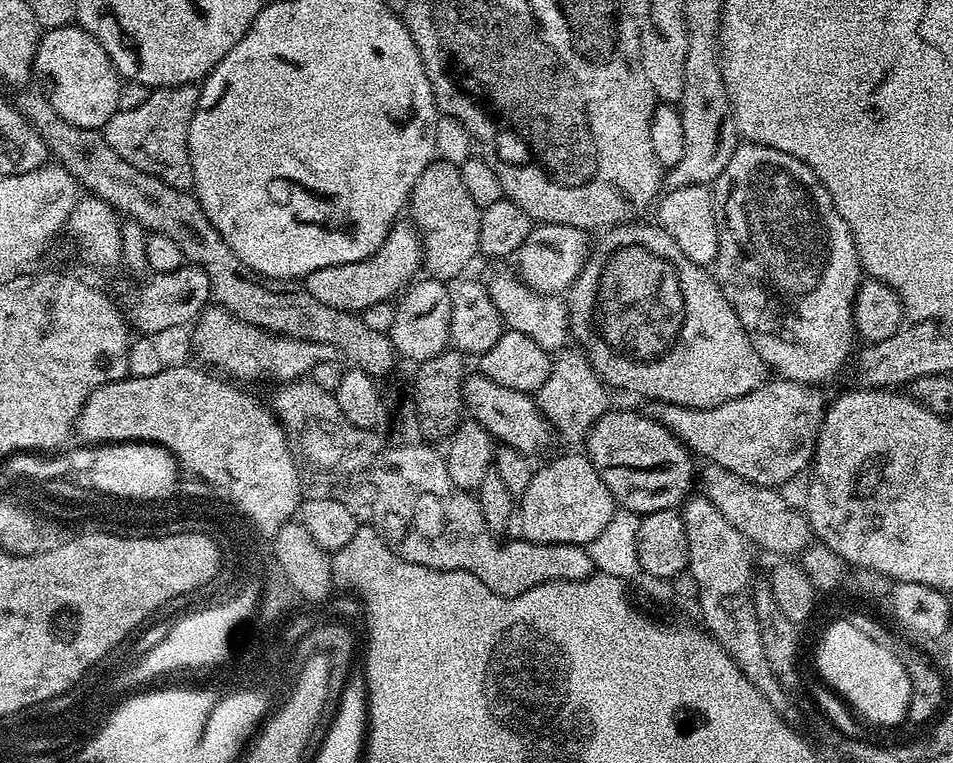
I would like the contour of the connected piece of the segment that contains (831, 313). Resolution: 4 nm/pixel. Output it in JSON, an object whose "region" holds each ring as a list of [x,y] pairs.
{"region":[[[744,142],[734,150],[730,162],[726,162],[726,170],[722,170],[722,174],[714,181],[714,199],[716,218],[720,225],[720,245],[716,255],[714,275],[717,284],[724,292],[724,297],[732,303],[742,326],[748,331],[750,342],[754,342],[758,354],[777,377],[797,380],[800,384],[813,386],[822,383],[820,381],[834,375],[847,362],[848,355],[852,352],[852,340],[857,339],[854,309],[856,291],[860,289],[862,269],[856,243],[850,234],[850,226],[846,226],[842,214],[838,214],[838,210],[826,190],[826,186],[822,186],[822,182],[814,174],[814,170],[810,170],[810,166],[798,162],[798,158],[794,158],[790,154],[782,154],[782,150],[774,150],[761,144]]]}

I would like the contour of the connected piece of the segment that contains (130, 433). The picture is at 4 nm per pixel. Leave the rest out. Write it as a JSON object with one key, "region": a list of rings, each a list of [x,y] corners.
{"region":[[[165,367],[163,372],[154,374],[154,378],[125,379],[104,384],[84,404],[76,420],[75,431],[80,432],[84,442],[127,442],[147,441],[169,450],[193,477],[200,472],[208,480],[228,488],[236,501],[244,504],[244,509],[252,512],[251,517],[260,524],[265,532],[275,534],[297,515],[302,503],[300,496],[301,469],[288,449],[288,440],[284,436],[284,427],[276,419],[267,403],[259,404],[252,396],[247,396],[240,387],[227,379],[196,368]]]}

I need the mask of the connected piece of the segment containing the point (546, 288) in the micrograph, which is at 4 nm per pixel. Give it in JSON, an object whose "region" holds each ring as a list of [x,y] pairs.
{"region":[[[537,223],[514,256],[514,261],[516,260],[517,266],[520,267],[518,269],[520,279],[534,291],[544,292],[548,296],[567,293],[583,270],[584,261],[590,255],[588,236],[589,233],[583,228]]]}

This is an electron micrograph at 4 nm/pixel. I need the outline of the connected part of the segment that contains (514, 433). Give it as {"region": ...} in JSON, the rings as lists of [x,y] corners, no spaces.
{"region":[[[482,374],[469,375],[464,382],[462,393],[463,403],[470,411],[471,419],[477,421],[500,444],[514,446],[522,455],[529,458],[535,457],[535,452],[540,452],[548,444],[550,421],[540,411],[539,404],[529,393],[510,390]]]}

